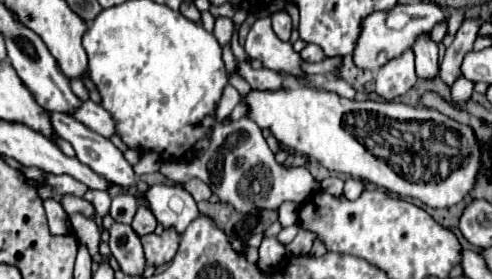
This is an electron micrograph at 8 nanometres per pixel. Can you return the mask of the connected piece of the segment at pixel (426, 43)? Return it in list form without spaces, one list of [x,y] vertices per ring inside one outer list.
[[[429,35],[419,37],[413,45],[413,51],[415,51],[417,77],[435,79],[439,73],[439,51],[437,45],[429,39]]]

